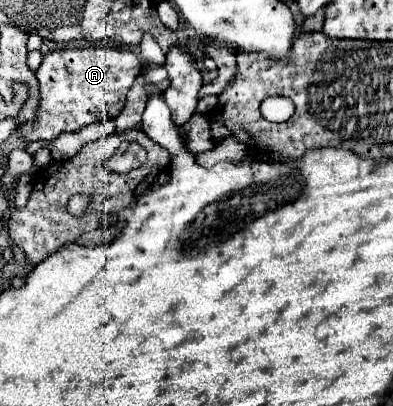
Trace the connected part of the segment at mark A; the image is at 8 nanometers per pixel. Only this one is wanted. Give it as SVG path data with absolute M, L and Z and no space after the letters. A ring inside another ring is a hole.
M92 47L92 49L64 49L44 55L42 65L36 71L40 81L40 101L36 121L26 121L18 126L20 135L26 141L50 141L62 131L78 131L84 125L114 119L124 103L126 93L140 73L142 61L130 49L114 47Z

